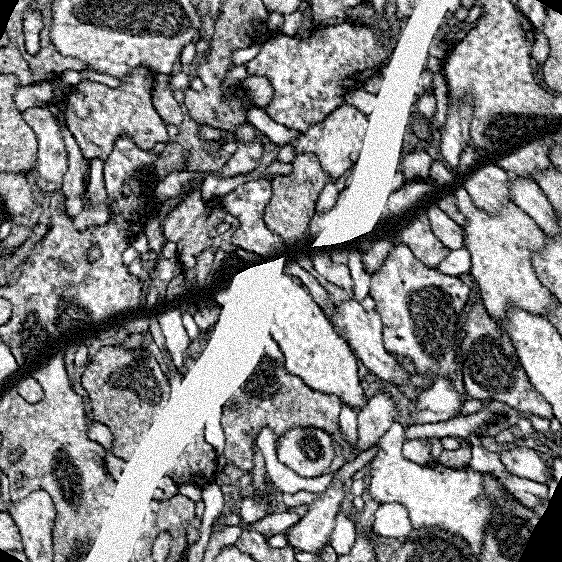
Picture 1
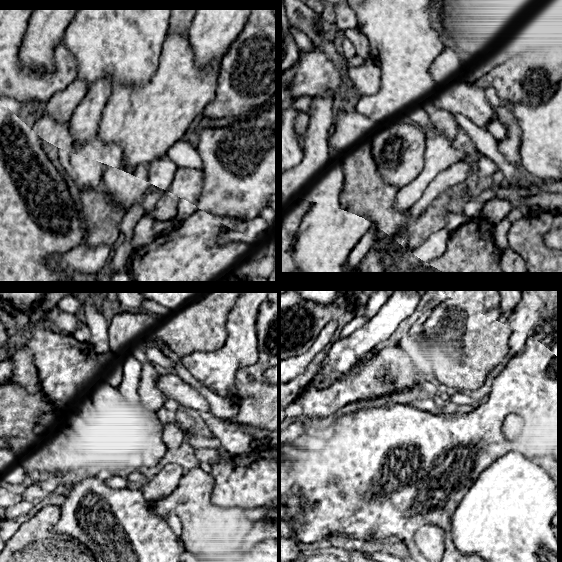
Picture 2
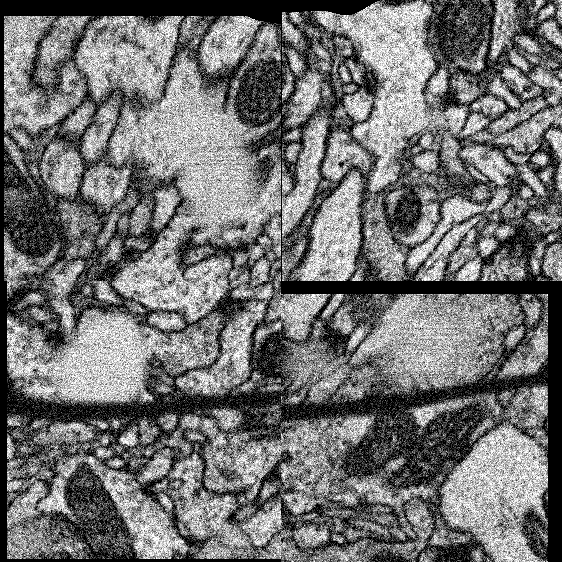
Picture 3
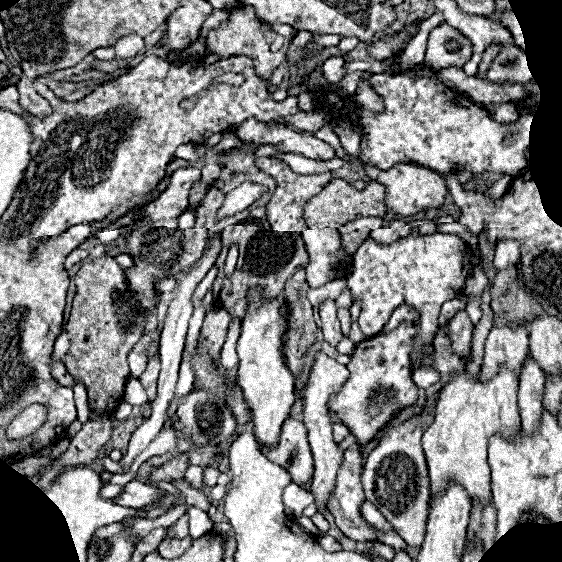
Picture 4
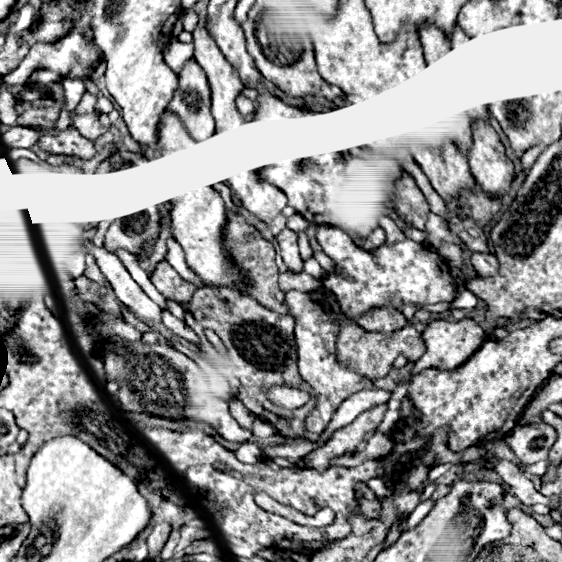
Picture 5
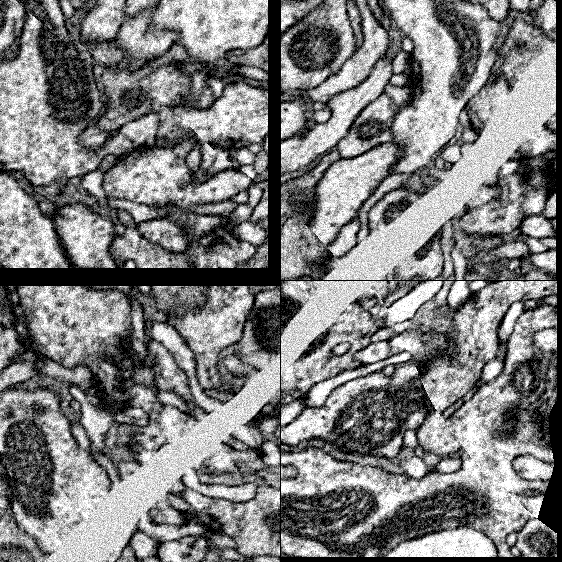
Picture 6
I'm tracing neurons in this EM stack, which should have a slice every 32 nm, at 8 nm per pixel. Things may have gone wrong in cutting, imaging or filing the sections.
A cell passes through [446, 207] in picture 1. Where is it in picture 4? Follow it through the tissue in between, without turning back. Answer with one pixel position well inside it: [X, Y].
[459, 327]

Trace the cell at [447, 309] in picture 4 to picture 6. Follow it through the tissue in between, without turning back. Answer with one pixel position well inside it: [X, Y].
[245, 113]

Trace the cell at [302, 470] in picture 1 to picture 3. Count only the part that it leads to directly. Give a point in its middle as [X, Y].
[413, 212]

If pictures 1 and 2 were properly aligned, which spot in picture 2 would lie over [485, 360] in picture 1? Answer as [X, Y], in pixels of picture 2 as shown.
[254, 71]

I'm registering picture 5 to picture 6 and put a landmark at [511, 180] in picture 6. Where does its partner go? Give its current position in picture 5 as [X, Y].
[63, 102]

